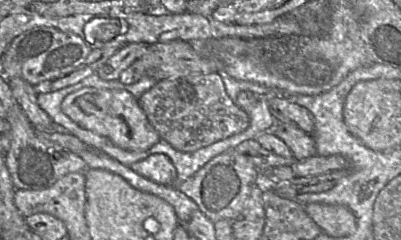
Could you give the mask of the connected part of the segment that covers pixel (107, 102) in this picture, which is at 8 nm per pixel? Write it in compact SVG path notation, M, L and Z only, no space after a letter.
M83 87L67 95L61 110L74 122L111 140L128 151L147 151L161 138L139 105L139 100L124 89Z

